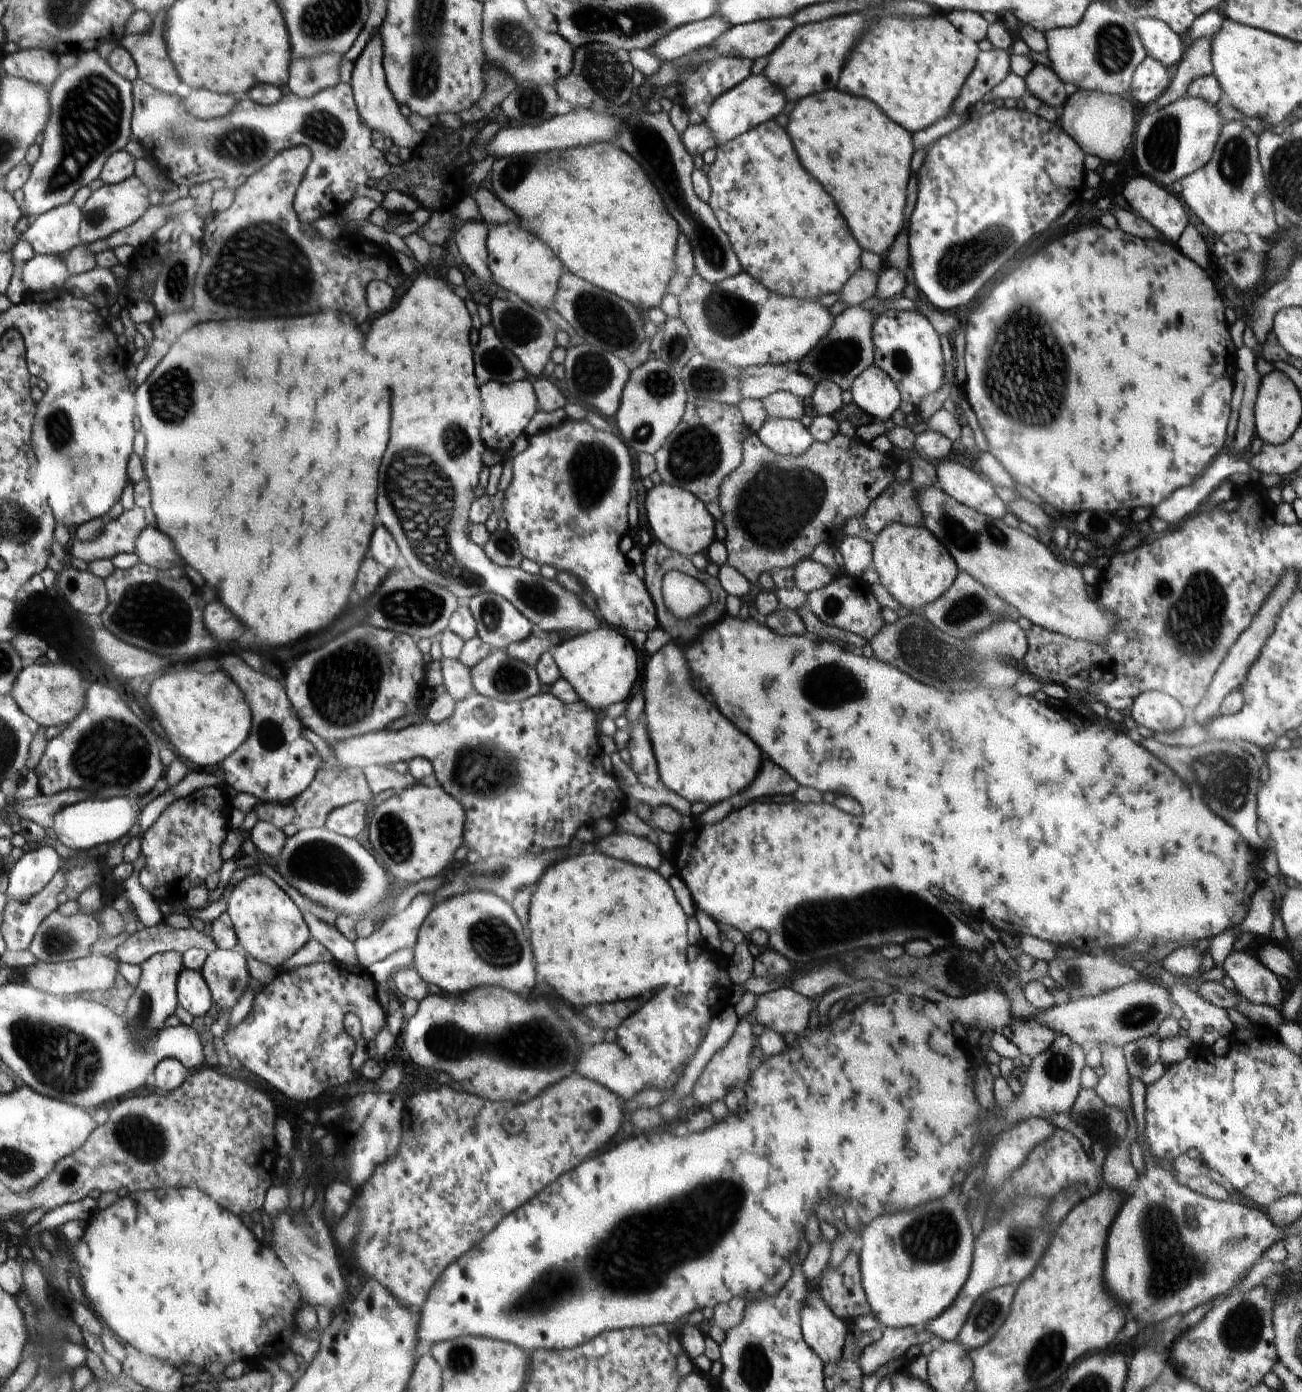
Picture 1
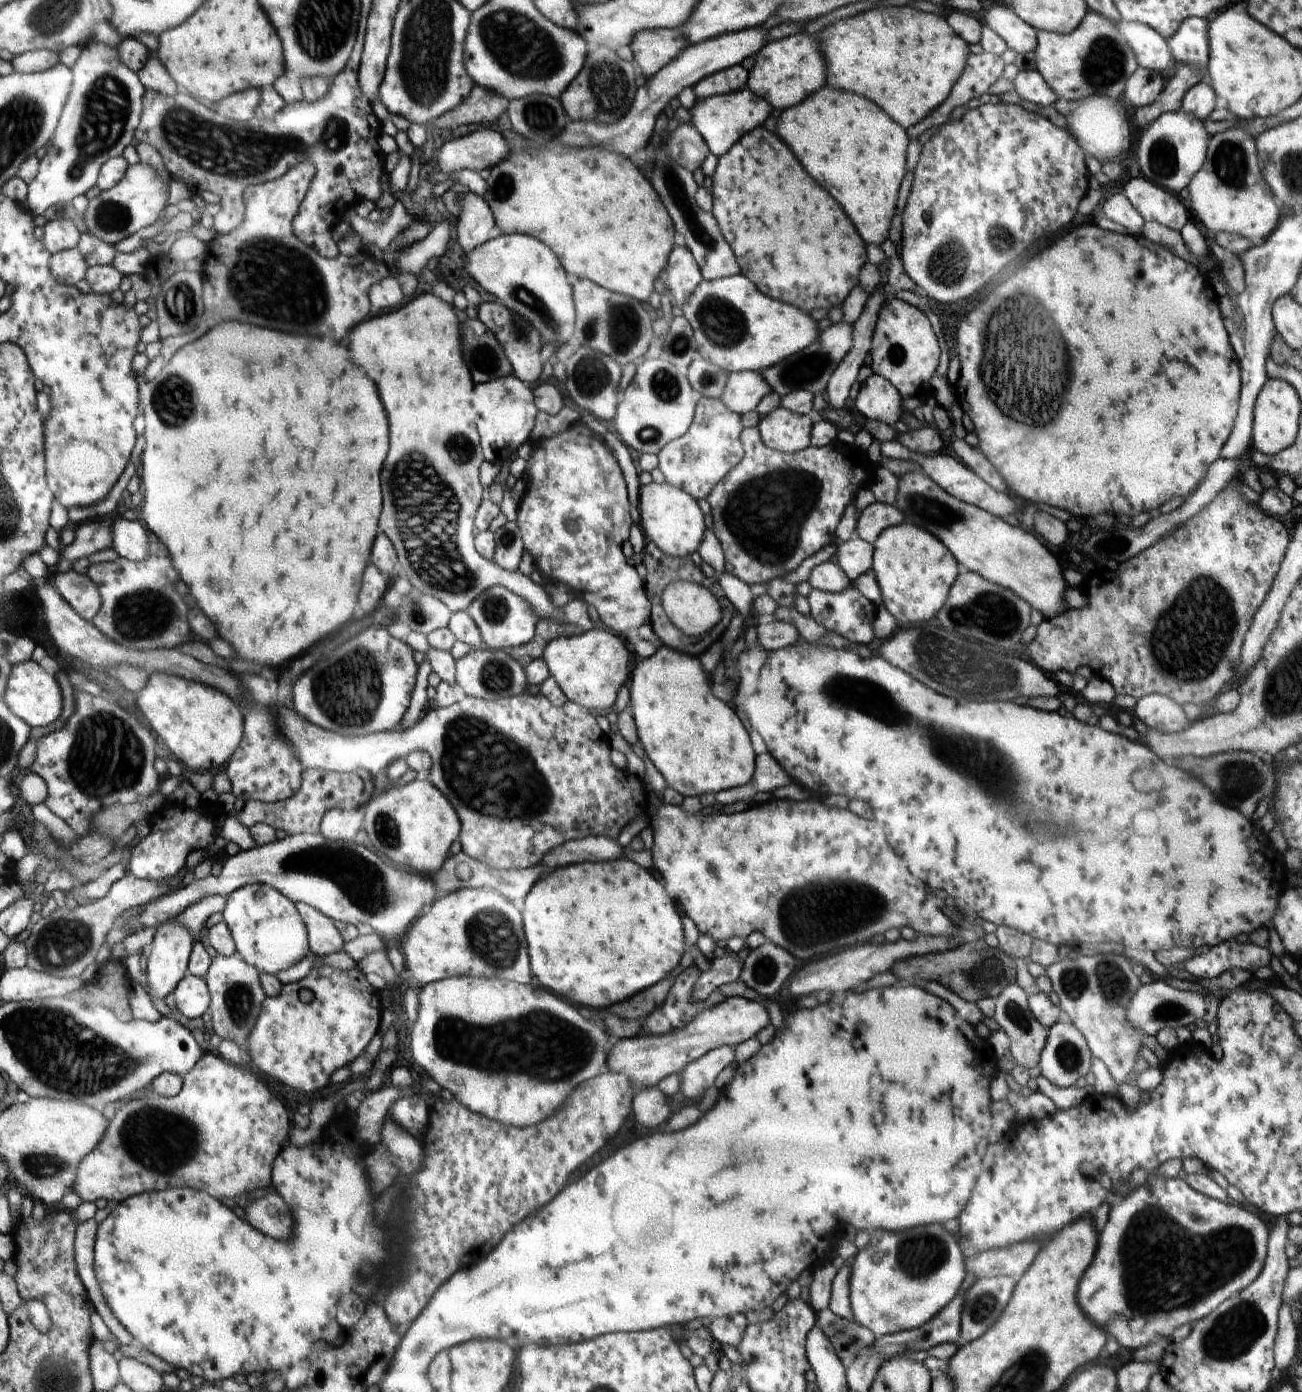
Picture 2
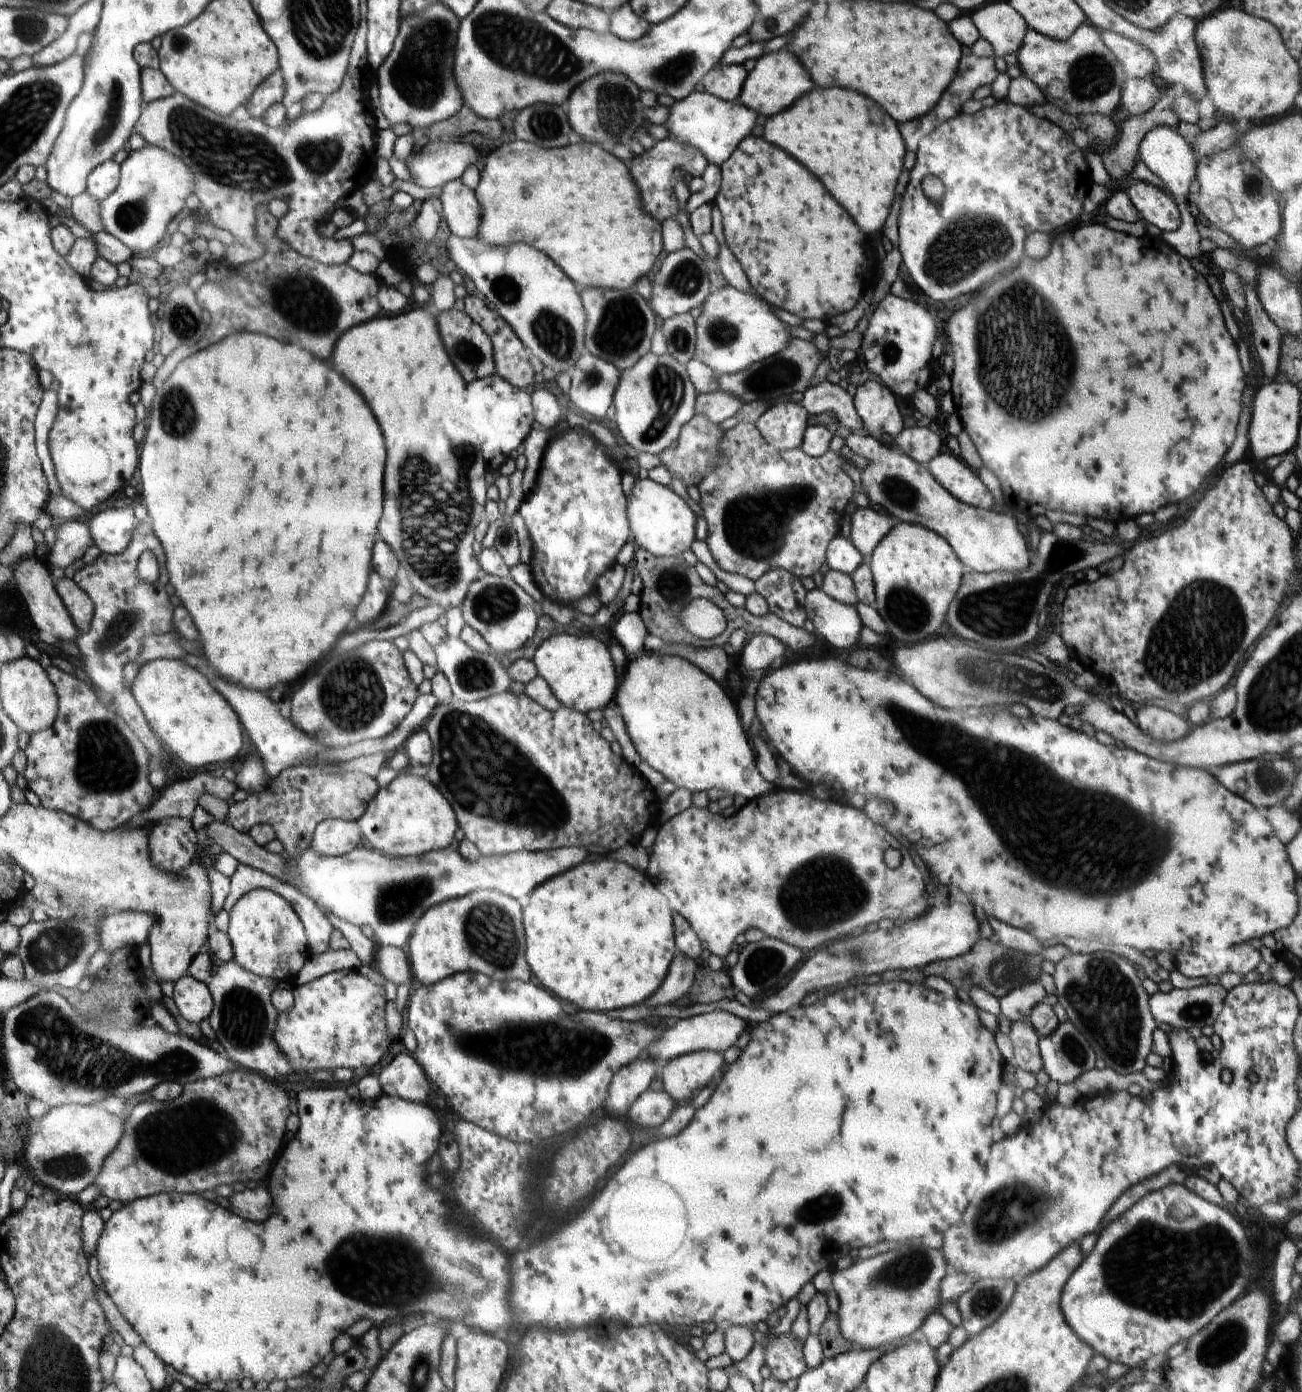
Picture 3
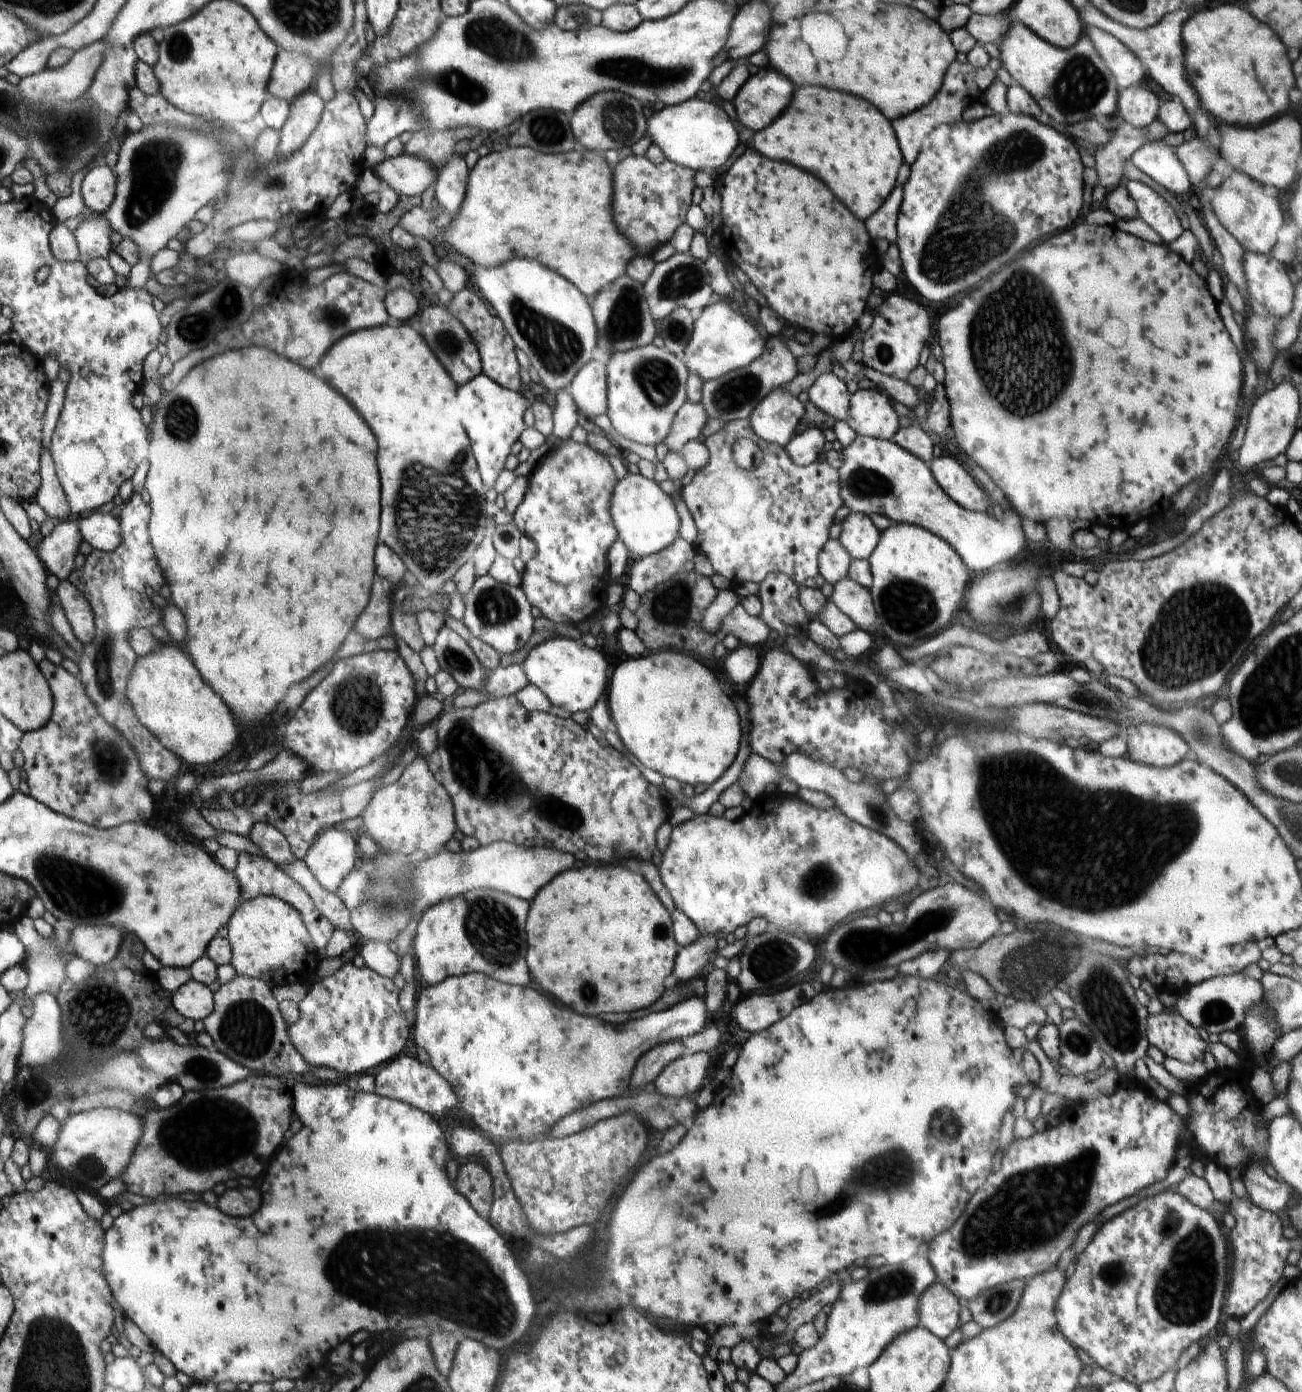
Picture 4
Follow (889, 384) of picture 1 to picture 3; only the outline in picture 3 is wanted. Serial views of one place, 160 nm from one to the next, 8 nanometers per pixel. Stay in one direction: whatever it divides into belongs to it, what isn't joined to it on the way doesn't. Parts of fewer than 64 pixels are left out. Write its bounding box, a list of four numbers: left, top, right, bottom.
[854,379,903,441]

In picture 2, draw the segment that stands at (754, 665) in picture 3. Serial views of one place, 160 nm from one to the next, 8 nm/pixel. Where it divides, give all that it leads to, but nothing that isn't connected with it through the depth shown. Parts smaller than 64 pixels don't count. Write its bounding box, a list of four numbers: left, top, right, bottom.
[757,619,800,651]

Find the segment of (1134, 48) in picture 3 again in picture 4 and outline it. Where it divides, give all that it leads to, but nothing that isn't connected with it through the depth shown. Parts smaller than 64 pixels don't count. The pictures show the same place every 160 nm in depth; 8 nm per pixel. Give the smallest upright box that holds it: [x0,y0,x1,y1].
[1085,26,1146,88]

